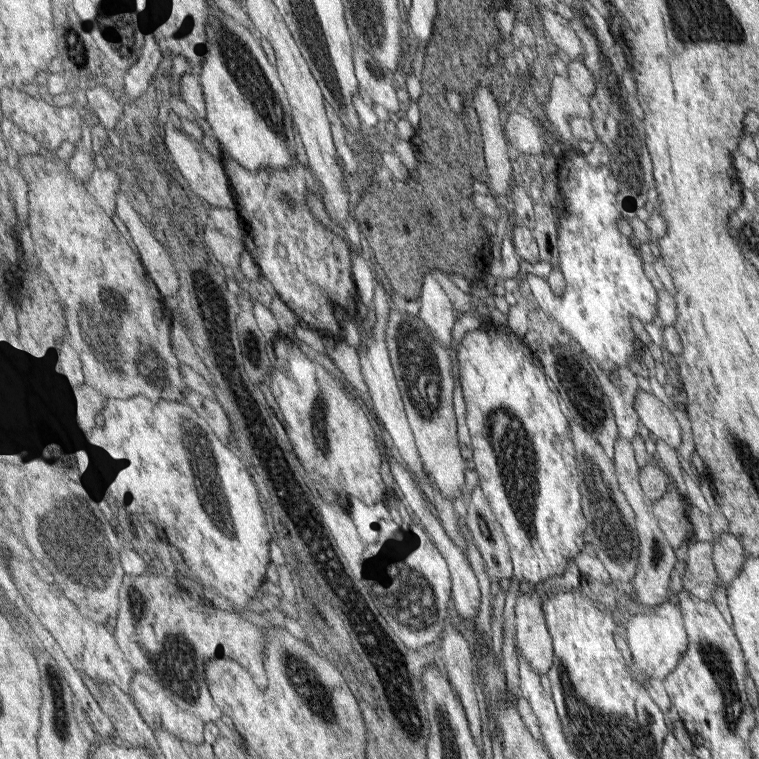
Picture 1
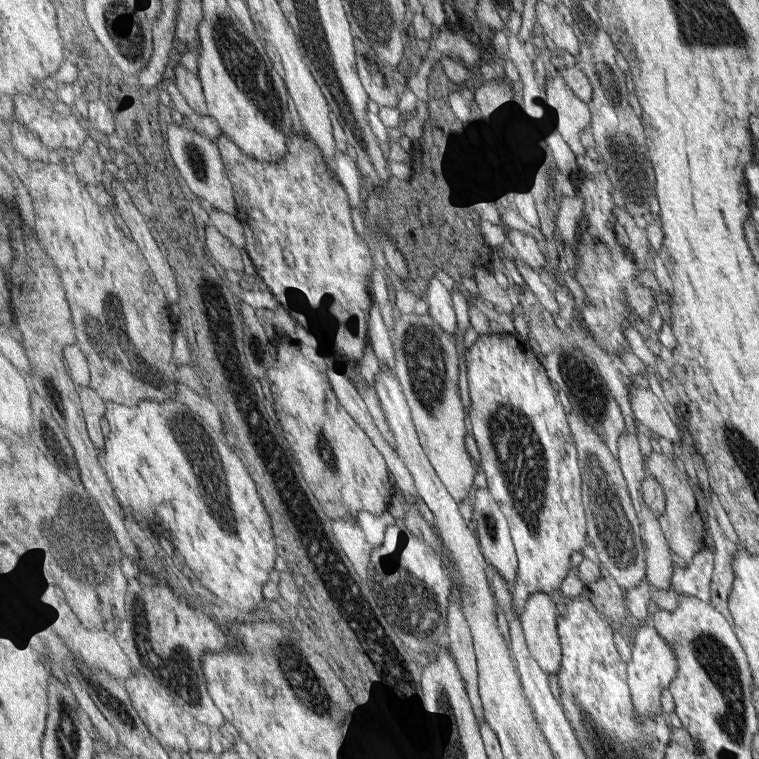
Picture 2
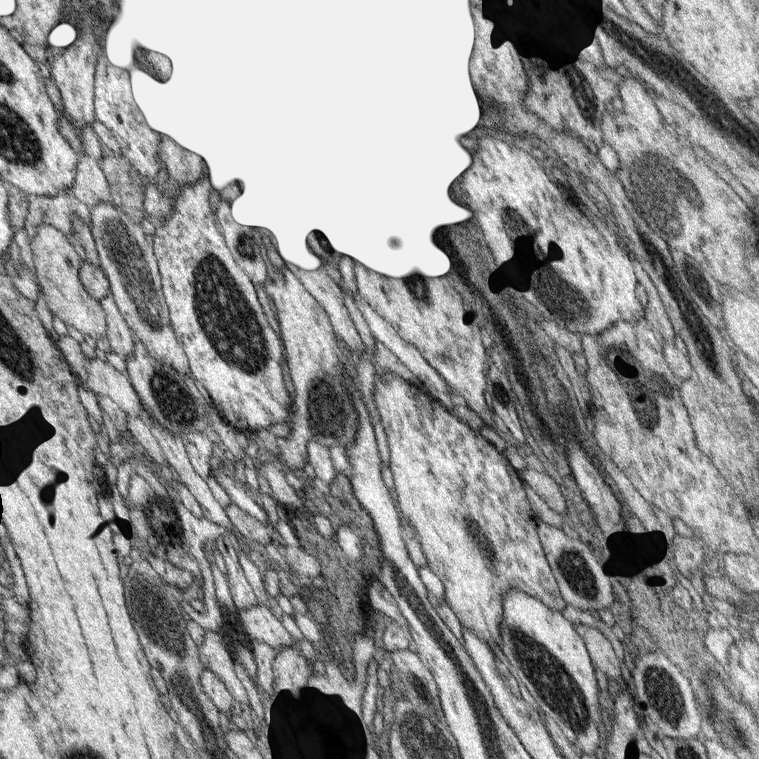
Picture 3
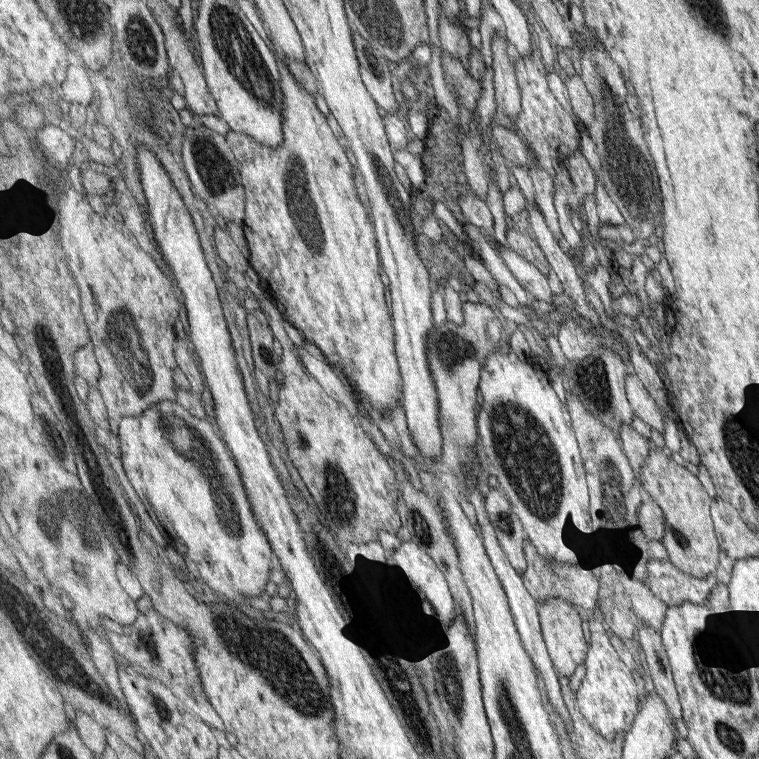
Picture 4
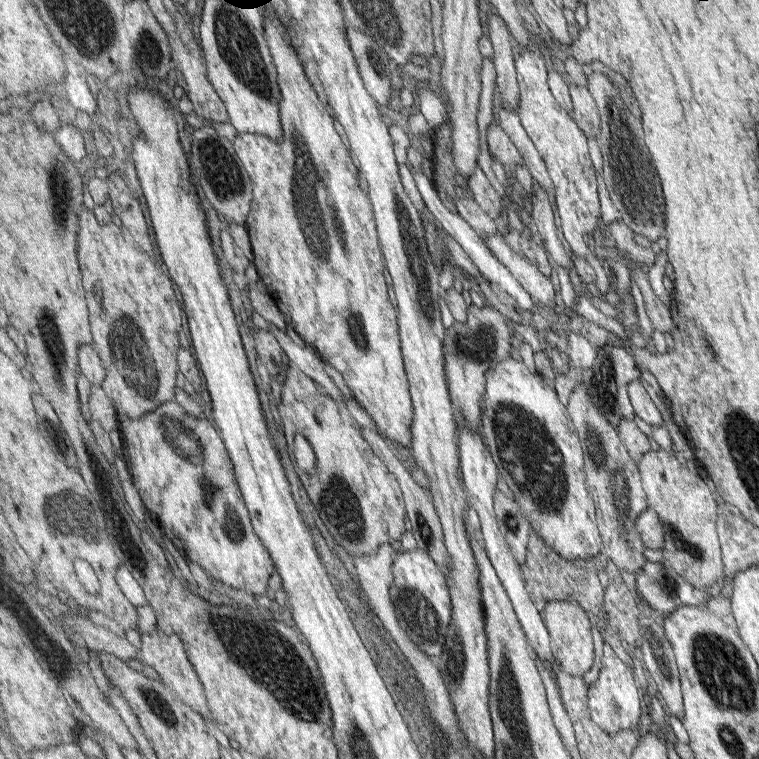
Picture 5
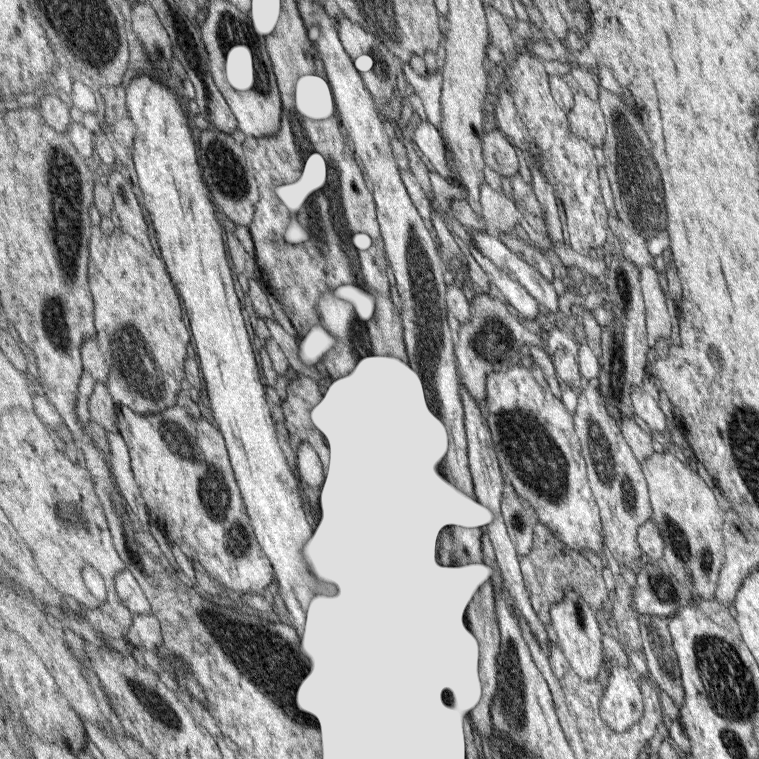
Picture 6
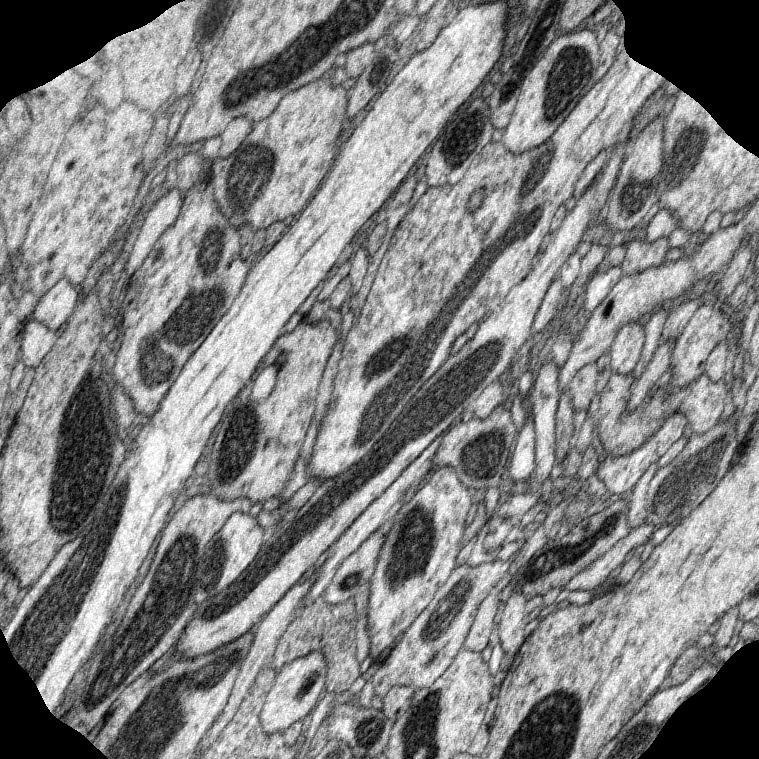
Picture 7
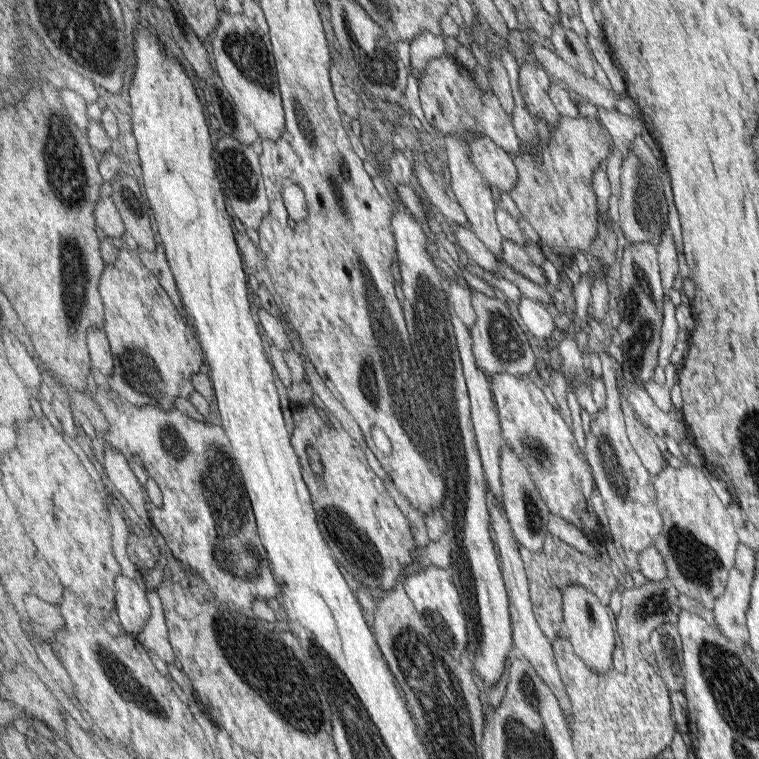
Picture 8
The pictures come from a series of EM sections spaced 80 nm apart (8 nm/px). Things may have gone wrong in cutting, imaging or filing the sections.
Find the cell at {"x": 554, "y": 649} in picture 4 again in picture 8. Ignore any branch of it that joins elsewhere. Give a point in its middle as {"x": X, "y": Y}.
{"x": 586, "y": 620}

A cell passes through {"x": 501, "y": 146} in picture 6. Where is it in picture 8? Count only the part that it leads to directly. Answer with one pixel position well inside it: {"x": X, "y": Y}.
{"x": 498, "y": 167}

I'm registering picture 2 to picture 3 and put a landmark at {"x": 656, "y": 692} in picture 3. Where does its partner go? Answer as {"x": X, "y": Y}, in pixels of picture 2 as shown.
{"x": 140, "y": 38}

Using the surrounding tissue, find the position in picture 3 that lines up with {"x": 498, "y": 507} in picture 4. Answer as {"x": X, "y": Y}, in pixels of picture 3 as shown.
{"x": 247, "y": 266}

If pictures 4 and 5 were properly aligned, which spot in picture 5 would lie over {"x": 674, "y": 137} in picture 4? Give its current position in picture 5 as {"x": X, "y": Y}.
{"x": 674, "y": 137}

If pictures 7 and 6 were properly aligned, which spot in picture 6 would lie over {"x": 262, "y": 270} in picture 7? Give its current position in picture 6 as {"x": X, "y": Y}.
{"x": 222, "y": 411}

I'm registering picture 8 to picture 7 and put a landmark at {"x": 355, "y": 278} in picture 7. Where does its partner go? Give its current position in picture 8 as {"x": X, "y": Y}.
{"x": 283, "y": 340}

